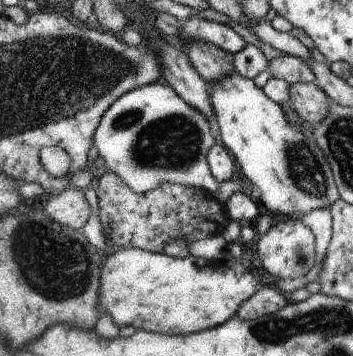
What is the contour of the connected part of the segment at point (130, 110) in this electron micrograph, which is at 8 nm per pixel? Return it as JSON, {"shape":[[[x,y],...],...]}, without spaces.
{"shape":[[[166,80],[139,87],[125,93],[110,107],[110,111],[103,118],[101,127],[95,135],[95,146],[100,152],[100,157],[105,159],[108,171],[121,175],[137,193],[149,193],[163,183],[181,183],[181,185],[193,185],[205,192],[217,191],[221,182],[217,181],[211,173],[207,153],[213,144],[219,141],[215,124],[207,121],[205,115],[201,115],[195,105],[183,99],[179,91]]]}

